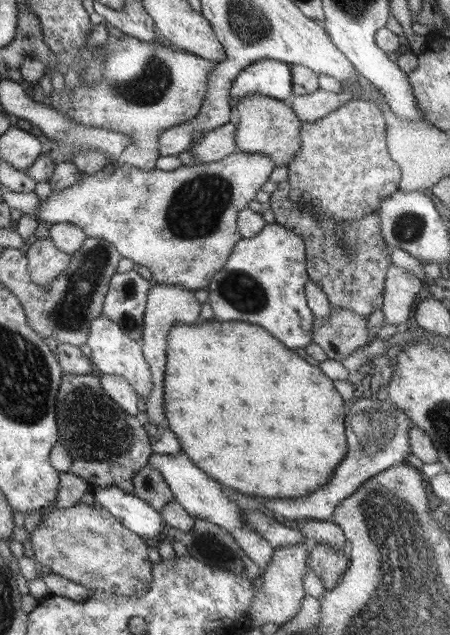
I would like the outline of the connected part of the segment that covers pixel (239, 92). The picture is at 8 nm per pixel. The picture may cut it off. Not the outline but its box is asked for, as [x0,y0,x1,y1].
[230,59,293,108]

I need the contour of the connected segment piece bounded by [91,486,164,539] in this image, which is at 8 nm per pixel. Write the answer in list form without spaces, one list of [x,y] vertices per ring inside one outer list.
[[[109,486],[106,489],[93,490],[91,493],[96,503],[112,513],[134,534],[151,539],[163,537],[164,521],[161,515],[154,511],[150,504],[137,498],[133,492],[128,493],[116,486]]]

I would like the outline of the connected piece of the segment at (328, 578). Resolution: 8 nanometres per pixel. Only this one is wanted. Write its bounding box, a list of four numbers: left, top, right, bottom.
[308,544,349,591]

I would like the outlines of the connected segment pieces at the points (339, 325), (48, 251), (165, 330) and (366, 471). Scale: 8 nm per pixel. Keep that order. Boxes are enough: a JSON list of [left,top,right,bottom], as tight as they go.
[[312,306,370,361],[25,238,72,286],[140,284,202,427],[263,399,414,520]]

